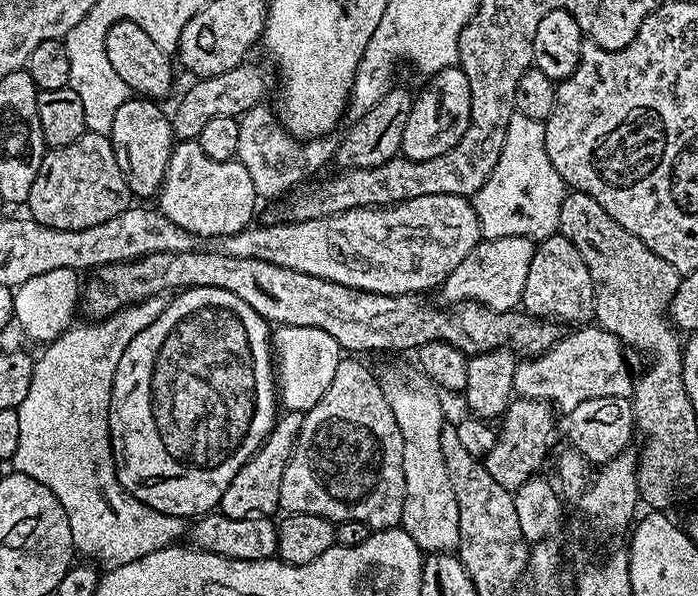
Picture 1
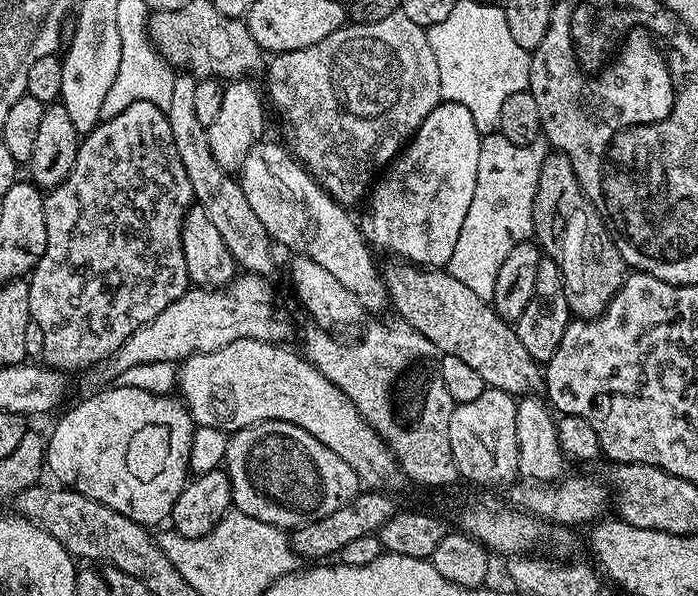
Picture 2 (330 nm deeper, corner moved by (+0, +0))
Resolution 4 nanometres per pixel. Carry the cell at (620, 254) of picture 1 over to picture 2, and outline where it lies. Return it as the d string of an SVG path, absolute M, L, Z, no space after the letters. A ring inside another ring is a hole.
M555 150L549 151L548 157L546 157L546 159L542 162L542 174L540 175L538 190L536 191L535 211L537 213L556 212L556 248L560 251L560 256L558 255L558 267L560 270L560 279L564 282L564 293L566 294L566 302L568 303L569 313L576 318L591 318L593 316L599 316L600 313L604 311L604 307L606 307L609 301L612 300L616 291L623 286L626 275L626 265L622 258L622 254L616 248L616 241L612 239L612 233L609 232L603 216L597 212L596 207L588 201L588 197L585 196L584 191L580 189L580 184L576 180L576 175L574 174L570 160Z

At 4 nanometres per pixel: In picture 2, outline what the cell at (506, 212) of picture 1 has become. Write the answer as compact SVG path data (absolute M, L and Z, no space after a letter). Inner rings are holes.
M499 134L480 137L474 198L470 198L470 210L466 210L462 230L458 230L458 242L454 242L454 254L450 254L446 265L447 275L458 278L462 286L470 286L478 298L493 299L496 275L501 275L506 254L529 239L542 162L549 151L549 145L540 138L526 146L514 146L514 142Z

